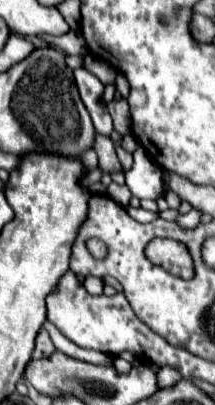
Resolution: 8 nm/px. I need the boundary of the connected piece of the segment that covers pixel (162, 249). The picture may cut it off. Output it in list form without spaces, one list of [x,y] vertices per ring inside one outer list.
[[[153,240],[147,246],[147,256],[151,258],[151,262],[159,264],[161,268],[167,268],[171,274],[175,274],[179,278],[189,278],[193,272],[191,256],[179,242]]]

